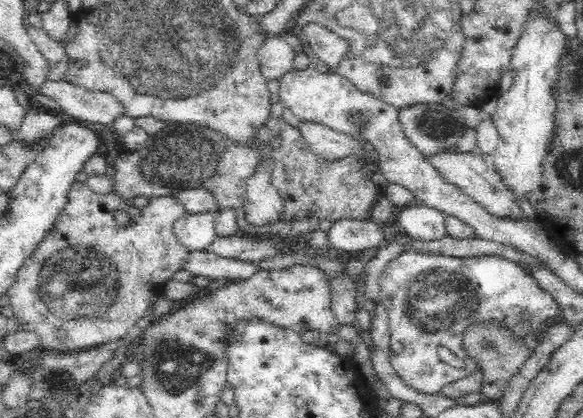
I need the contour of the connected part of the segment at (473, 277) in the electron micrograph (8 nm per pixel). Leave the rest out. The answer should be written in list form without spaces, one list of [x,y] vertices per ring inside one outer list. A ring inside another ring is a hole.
[[[404,250],[384,266],[379,282],[379,303],[387,311],[390,328],[390,363],[409,386],[425,394],[436,394],[445,384],[480,372],[479,360],[469,356],[465,346],[469,327],[497,323],[511,330],[517,342],[529,334],[538,339],[548,326],[556,324],[549,316],[560,314],[551,294],[541,289],[521,264],[495,255],[457,257]],[[523,312],[533,317],[521,323]],[[438,346],[451,350],[463,360],[464,366],[455,368],[443,362],[437,353]]]

